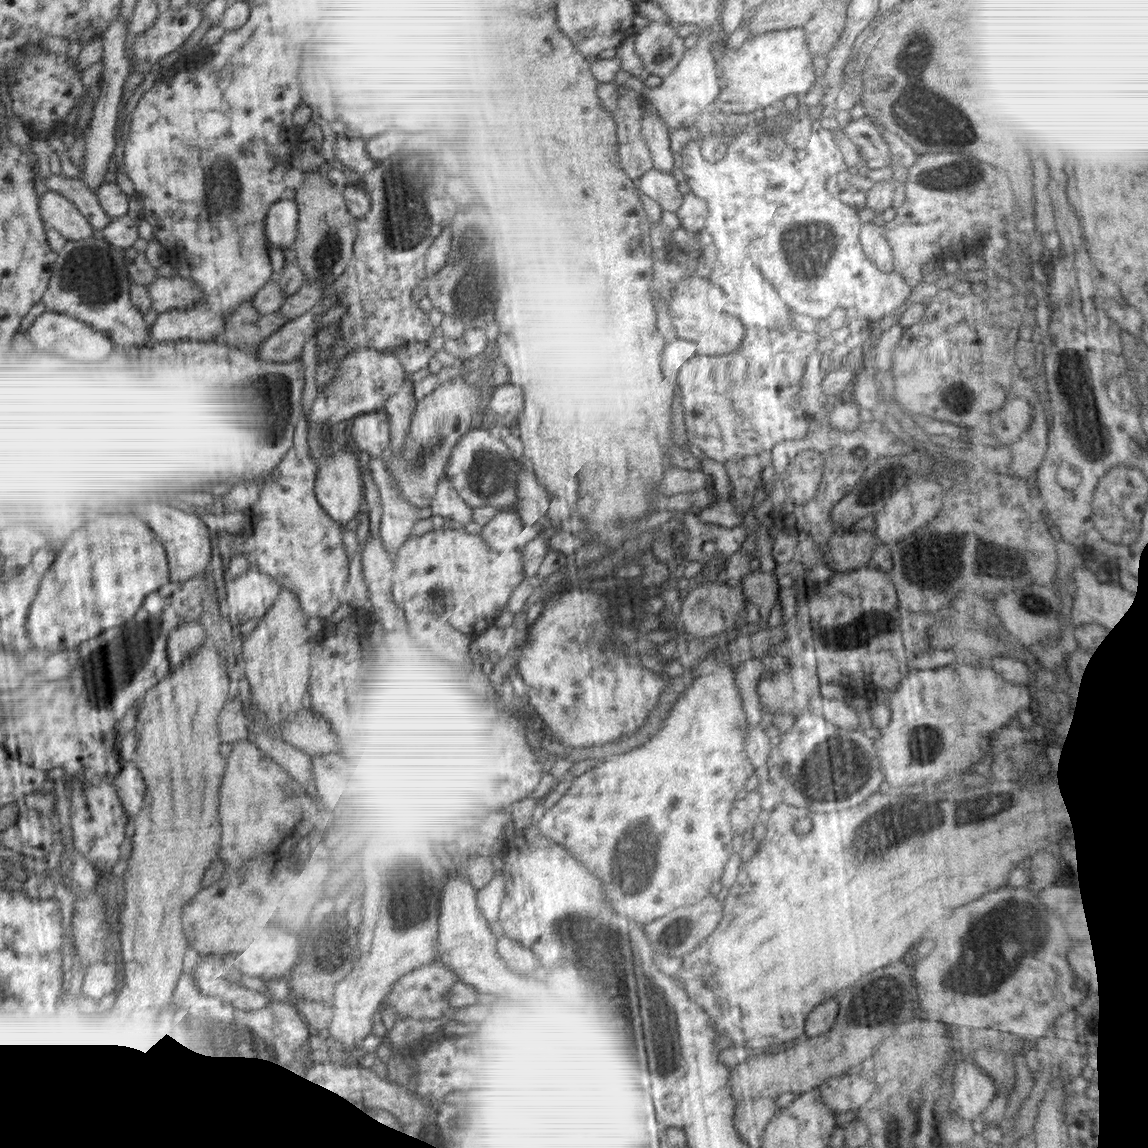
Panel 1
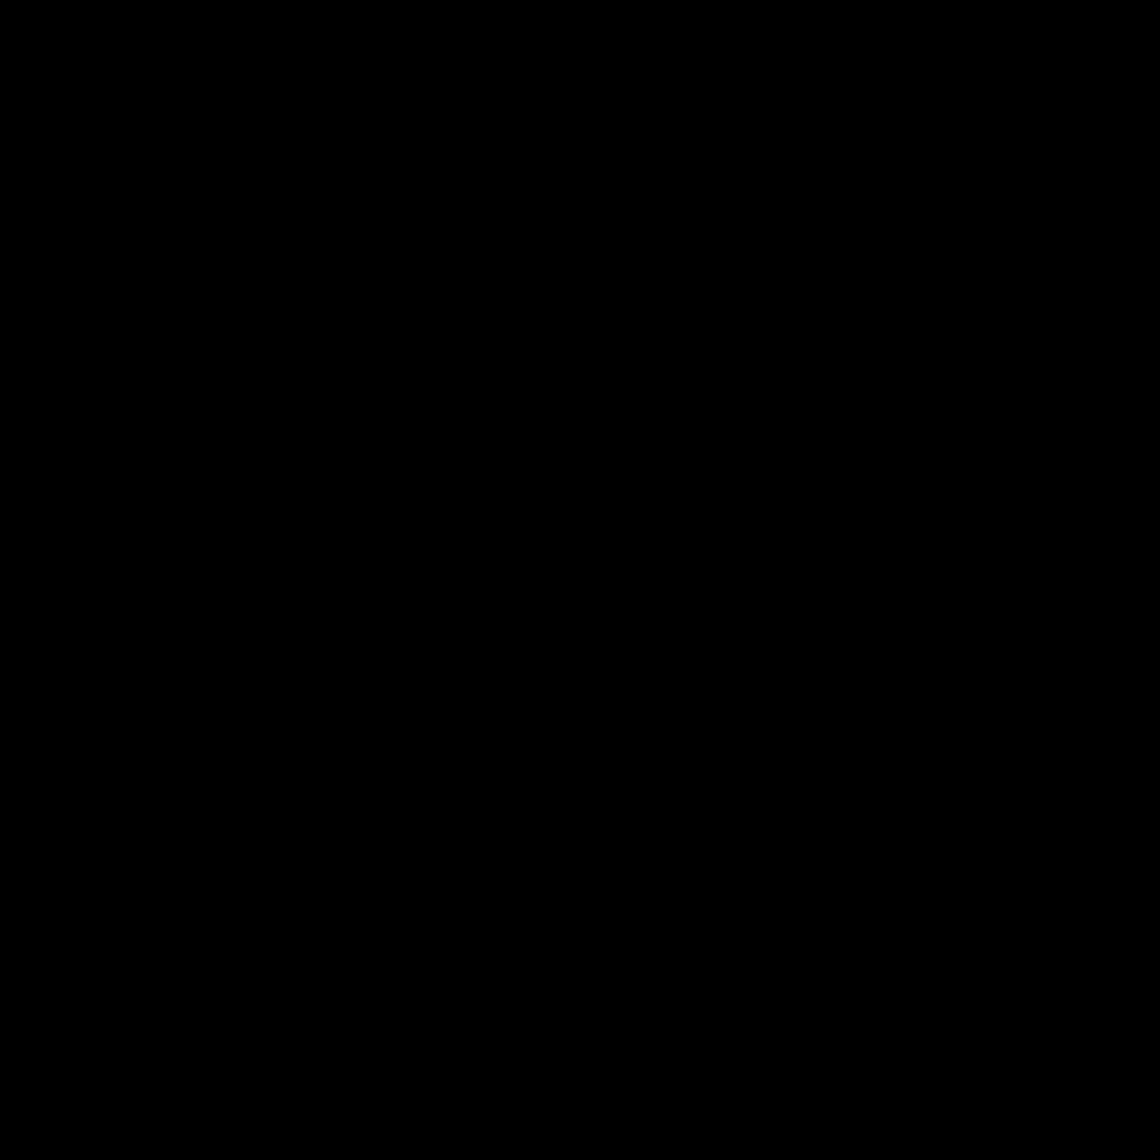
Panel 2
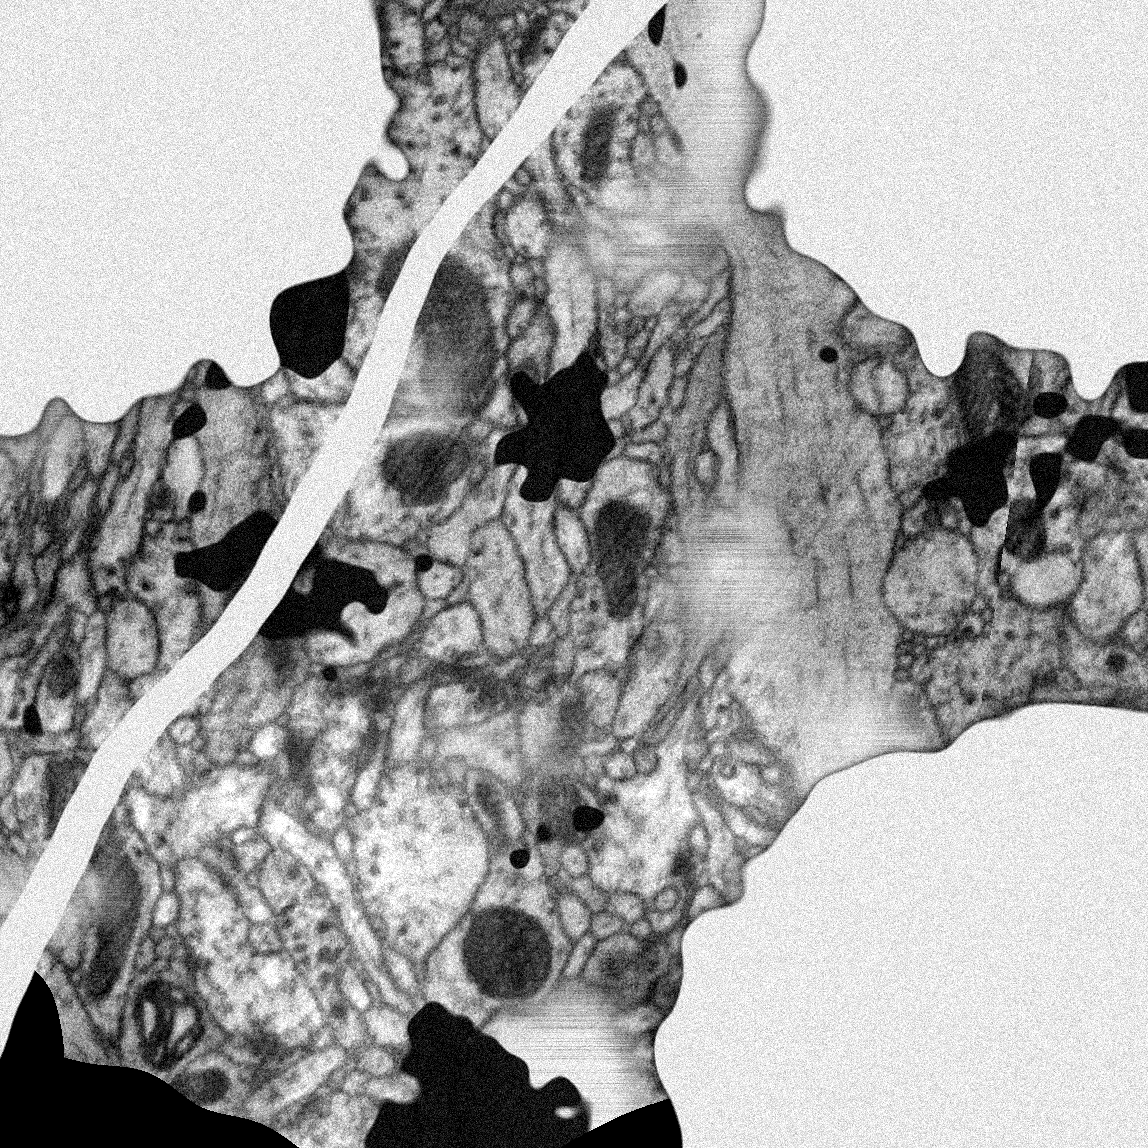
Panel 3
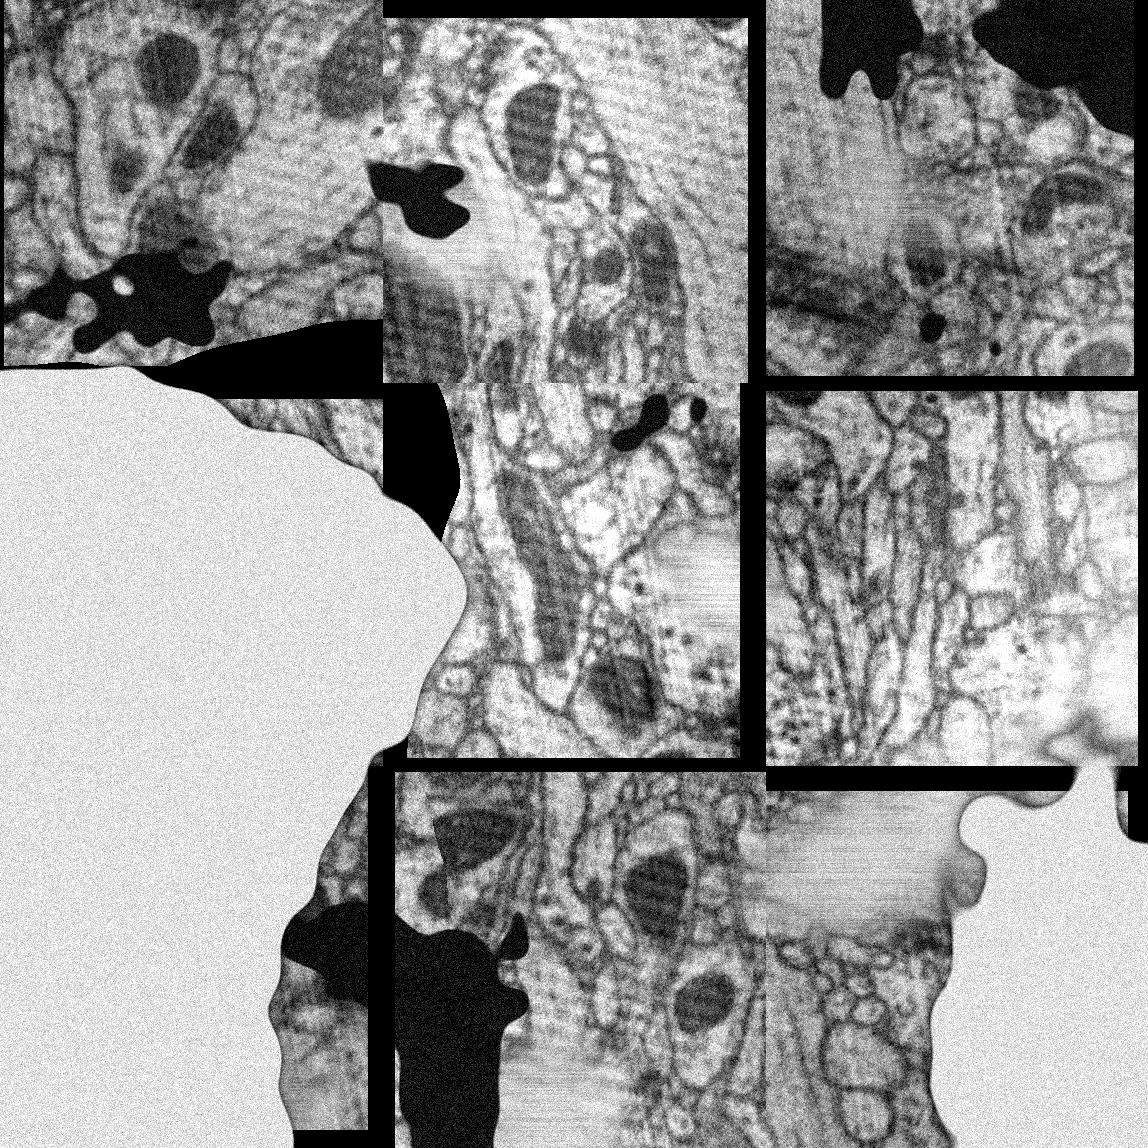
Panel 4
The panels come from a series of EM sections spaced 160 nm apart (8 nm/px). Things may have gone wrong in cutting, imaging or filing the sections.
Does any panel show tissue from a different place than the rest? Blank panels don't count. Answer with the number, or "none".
none

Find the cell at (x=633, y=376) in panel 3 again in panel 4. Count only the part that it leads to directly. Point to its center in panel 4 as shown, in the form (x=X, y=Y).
(x=606, y=795)

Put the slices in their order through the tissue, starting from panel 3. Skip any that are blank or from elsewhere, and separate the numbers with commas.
3, 4, 1

